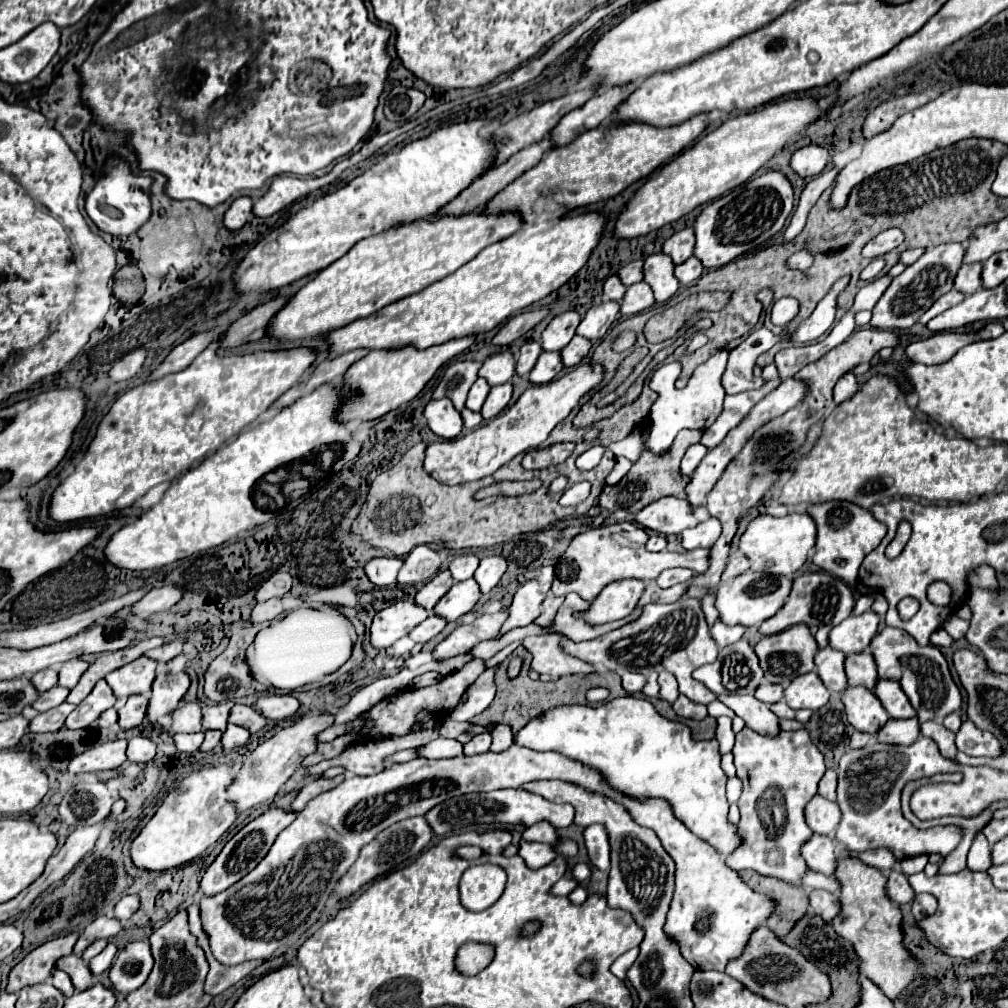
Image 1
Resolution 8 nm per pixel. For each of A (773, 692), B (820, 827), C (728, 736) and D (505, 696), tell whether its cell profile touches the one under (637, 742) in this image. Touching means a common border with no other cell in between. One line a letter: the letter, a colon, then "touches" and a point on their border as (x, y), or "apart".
A: apart
B: apart
C: touches (718, 746)
D: touches (544, 711)

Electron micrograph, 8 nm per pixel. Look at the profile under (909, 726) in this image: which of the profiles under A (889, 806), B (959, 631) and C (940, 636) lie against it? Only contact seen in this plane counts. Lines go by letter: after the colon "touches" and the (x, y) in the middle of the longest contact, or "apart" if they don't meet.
A: touches (896, 744)
B: apart
C: apart

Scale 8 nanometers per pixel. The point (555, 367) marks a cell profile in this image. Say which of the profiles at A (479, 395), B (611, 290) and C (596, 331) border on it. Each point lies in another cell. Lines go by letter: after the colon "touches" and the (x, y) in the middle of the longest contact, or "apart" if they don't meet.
A: apart
B: apart
C: apart

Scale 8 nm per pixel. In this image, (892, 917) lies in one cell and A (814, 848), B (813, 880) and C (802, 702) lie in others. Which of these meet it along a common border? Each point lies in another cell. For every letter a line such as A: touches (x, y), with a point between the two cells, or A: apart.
A: touches (835, 865)
B: touches (838, 882)
C: apart

